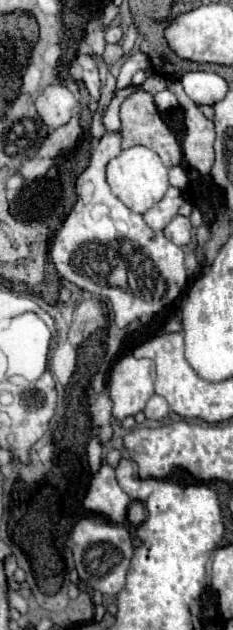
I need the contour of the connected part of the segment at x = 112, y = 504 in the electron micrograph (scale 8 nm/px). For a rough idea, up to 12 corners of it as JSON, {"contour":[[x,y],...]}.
{"contour":[[103,462],[83,506],[125,524],[129,496]]}

